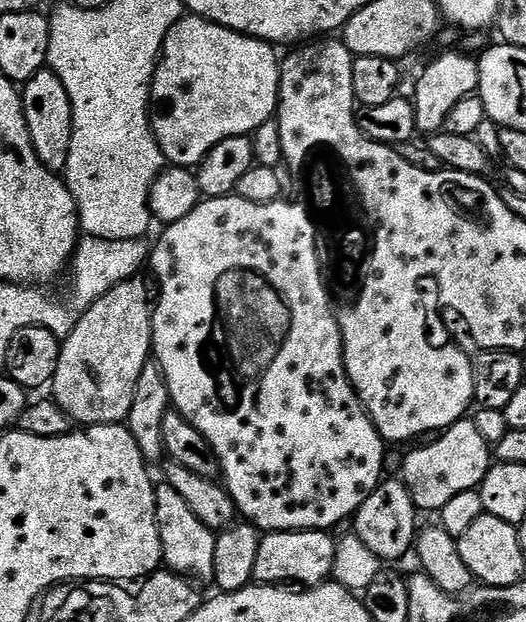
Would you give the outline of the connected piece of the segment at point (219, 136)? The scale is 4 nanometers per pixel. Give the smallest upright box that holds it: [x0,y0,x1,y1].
[149,16,281,167]

